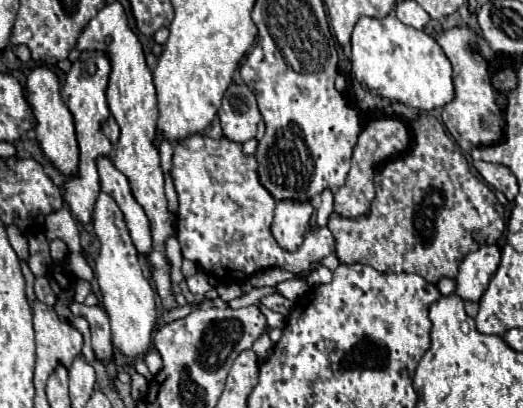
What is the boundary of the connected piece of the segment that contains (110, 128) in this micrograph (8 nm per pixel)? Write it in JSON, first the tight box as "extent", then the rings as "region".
{"extent":[103,116,119,146],"region":[[[109,116],[107,122],[103,124],[103,134],[109,138],[109,142],[111,142],[113,146],[117,144],[117,140],[119,140],[119,126],[117,126],[117,122],[115,122],[113,116]]]}

